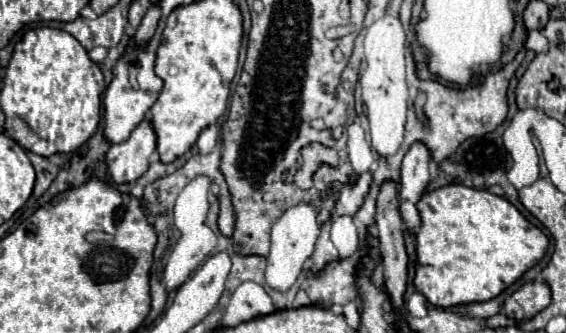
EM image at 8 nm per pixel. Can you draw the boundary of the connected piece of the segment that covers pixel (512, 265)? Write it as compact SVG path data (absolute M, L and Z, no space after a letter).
M446 185L418 201L422 225L416 231L418 269L414 285L442 309L482 303L498 297L534 267L548 249L548 237L530 223L508 199L486 189Z

